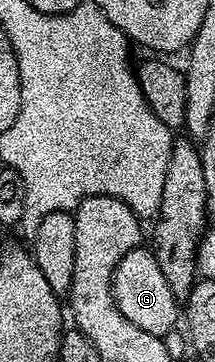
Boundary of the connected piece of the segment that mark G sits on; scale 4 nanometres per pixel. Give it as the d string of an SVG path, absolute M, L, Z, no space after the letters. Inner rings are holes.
M141 244L133 252L125 252L125 256L121 256L121 264L117 264L113 272L111 287L117 308L121 308L121 313L132 324L137 324L141 332L166 339L167 333L178 322L180 325L180 299L173 296L173 288L169 288L169 280L165 280L165 272L161 272L161 264L157 264L154 249L147 247L146 250L146 245Z

